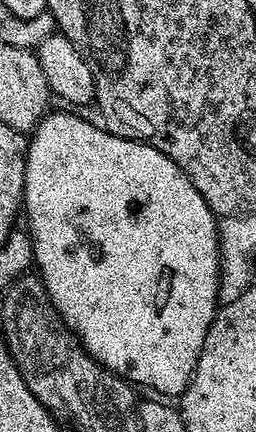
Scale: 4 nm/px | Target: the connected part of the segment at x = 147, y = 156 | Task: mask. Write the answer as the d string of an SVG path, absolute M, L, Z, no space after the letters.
M50 111L46 113L45 118L37 124L37 128L33 130L31 136L28 138L27 148L25 150L25 196L23 198L23 213L24 216L29 216L27 232L29 236L33 238L33 265L41 278L41 282L45 285L45 290L51 299L51 303L55 307L55 311L61 316L65 326L79 338L81 346L83 346L100 365L107 367L113 373L118 373L118 375L125 378L126 381L132 383L134 386L142 387L141 385L146 385L147 388L154 389L154 391L157 392L154 394L160 395L162 398L173 399L169 397L174 397L174 399L177 399L181 397L193 377L197 360L200 359L201 352L203 351L204 339L207 338L208 328L211 327L213 317L216 315L219 308L217 299L219 283L221 282L219 221L211 211L209 204L203 199L203 195L199 195L199 191L195 191L195 183L191 183L191 179L187 179L185 172L171 159L167 159L167 155L163 155L163 151L159 151L150 145L144 145L141 141L132 141L126 137L120 137L119 135L110 133L108 129L102 127L100 124L97 125L92 125L91 122L84 121L83 118L76 117L73 113L56 113L56 111Z

